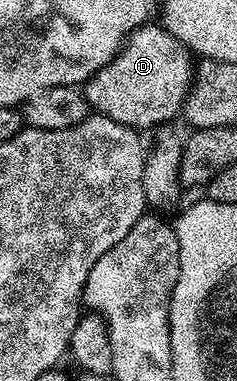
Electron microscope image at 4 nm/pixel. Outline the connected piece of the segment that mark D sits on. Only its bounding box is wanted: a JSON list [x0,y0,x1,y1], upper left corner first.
[81,23,193,130]

